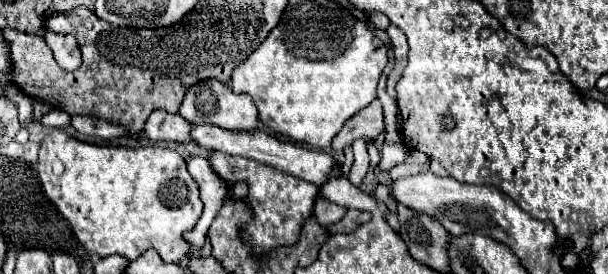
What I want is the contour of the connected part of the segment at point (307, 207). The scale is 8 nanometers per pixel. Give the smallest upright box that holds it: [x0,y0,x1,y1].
[210,152,318,252]

